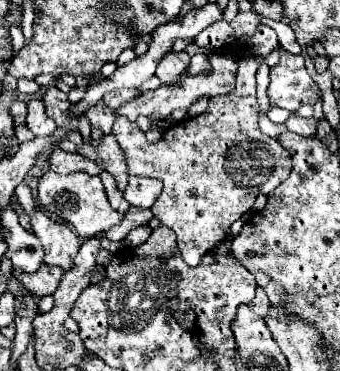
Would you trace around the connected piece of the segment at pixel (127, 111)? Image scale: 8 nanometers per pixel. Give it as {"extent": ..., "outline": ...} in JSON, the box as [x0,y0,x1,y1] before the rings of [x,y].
{"extent":[115,43,249,121],"outline":[[[235,43],[211,53],[205,53],[211,69],[207,73],[201,75],[183,75],[179,79],[179,83],[175,85],[165,85],[165,87],[157,87],[153,91],[145,91],[143,95],[139,95],[137,99],[133,99],[131,103],[125,103],[125,107],[119,107],[119,111],[115,111],[117,115],[127,115],[127,119],[135,121],[139,115],[145,117],[155,117],[155,119],[167,119],[171,115],[173,109],[183,109],[187,111],[195,101],[199,101],[201,97],[215,97],[215,95],[227,95],[235,89],[235,75],[237,75],[237,67],[239,61],[249,55],[249,47],[243,43]]]}

